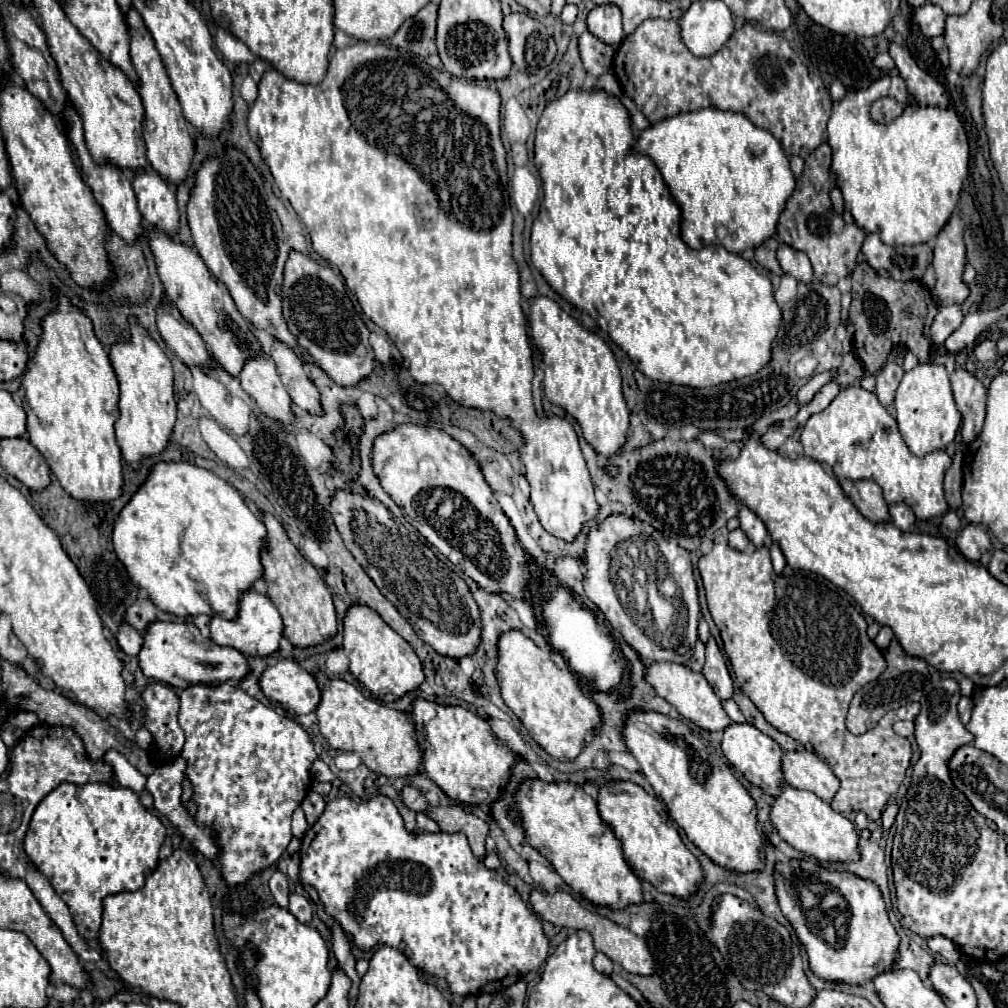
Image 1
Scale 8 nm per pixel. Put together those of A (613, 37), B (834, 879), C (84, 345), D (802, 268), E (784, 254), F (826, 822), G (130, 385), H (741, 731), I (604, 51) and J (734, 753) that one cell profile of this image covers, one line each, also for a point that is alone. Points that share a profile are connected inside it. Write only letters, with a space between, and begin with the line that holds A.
A
B
C
D E
F
G
H J
I

